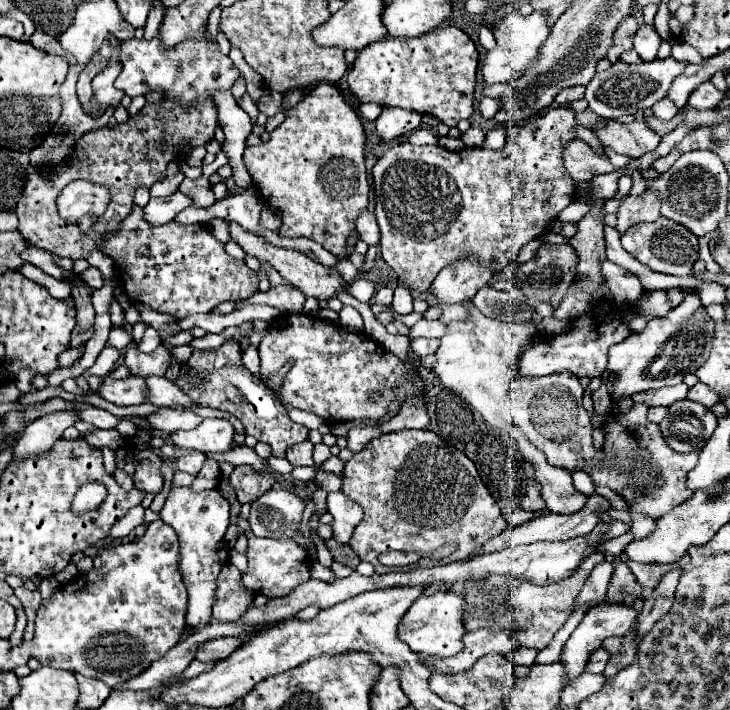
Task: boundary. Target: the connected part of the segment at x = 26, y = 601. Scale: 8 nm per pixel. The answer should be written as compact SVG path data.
M24 586L16 588L14 594L16 594L16 598L22 602L22 606L24 606L24 610L26 610L26 616L28 616L28 624L26 624L26 632L24 632L24 642L28 642L28 640L32 640L32 636L34 636L34 618L36 618L36 612L38 612L42 600L40 600L38 590L32 592L32 590L24 588Z

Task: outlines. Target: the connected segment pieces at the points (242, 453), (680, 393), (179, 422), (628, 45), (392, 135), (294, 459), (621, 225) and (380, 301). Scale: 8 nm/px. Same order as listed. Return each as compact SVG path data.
M245 445L237 446L223 453L208 453L206 456L215 459L219 463L229 462L230 464L234 464L234 466L254 466L256 470L266 472L268 476L272 476L272 472L270 472L270 470L266 468L266 464L264 464L264 460L258 458L258 454L254 452L253 448Z
M682 382L678 386L666 386L660 390L648 390L644 394L634 394L634 402L642 402L646 406L672 406L676 400L684 400L688 386Z
M158 408L158 412L152 412L144 416L144 420L150 424L150 428L160 432L176 432L176 430L190 430L196 424L200 424L200 416L196 416L190 410L180 408Z
M632 16L626 18L626 20L618 26L618 30L616 30L616 34L614 34L614 46L608 50L608 56L606 56L606 58L610 60L610 64L620 62L620 54L632 50L632 38L634 38L636 30L638 30L638 22L636 22L636 18L632 18Z
M382 108L382 114L376 120L376 130L382 142L390 142L418 130L420 124L422 114L404 108Z
M304 440L296 446L292 446L286 454L286 460L292 464L292 466L312 466L312 448L314 444L310 440Z
M644 192L640 196L626 196L618 208L618 232L624 234L636 222L652 222L660 218L660 198L656 194Z
M380 288L380 290L374 294L372 304L378 304L378 306L390 306L390 304L392 304L392 288Z

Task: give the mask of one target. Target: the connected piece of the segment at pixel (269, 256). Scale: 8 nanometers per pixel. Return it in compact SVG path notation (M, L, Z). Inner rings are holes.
M230 222L230 236L232 236L234 242L240 244L240 248L242 248L246 254L256 256L258 260L270 262L270 264L280 272L282 278L286 278L292 286L300 288L306 296L314 296L314 298L318 298L318 300L328 300L330 296L336 296L336 292L338 292L340 288L346 288L346 286L340 282L340 274L338 274L336 270L330 270L330 268L326 268L326 266L314 262L312 258L308 258L306 254L300 254L300 252L296 252L296 250L284 250L284 248L268 246L268 244L264 242L264 238L256 236L256 234L244 232L236 222Z

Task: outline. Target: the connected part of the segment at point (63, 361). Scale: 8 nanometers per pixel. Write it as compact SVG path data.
M69 348L58 357L58 364L60 367L70 367L80 357L78 348Z

